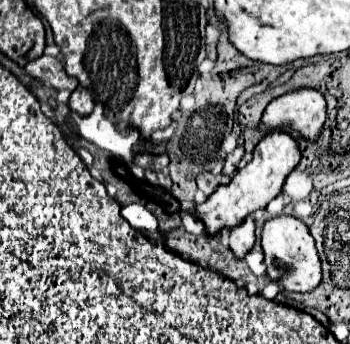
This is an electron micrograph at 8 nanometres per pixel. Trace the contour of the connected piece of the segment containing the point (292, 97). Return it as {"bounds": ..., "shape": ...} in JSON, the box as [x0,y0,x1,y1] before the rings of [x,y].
{"bounds":[262,87,326,141],"shape":[[[300,87],[276,97],[274,101],[270,101],[262,115],[262,123],[266,127],[286,125],[310,141],[316,141],[324,121],[326,121],[324,95],[310,87]]]}

